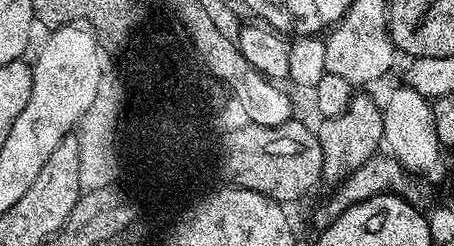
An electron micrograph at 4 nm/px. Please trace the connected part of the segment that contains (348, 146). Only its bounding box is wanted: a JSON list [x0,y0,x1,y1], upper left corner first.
[315,94,384,186]

